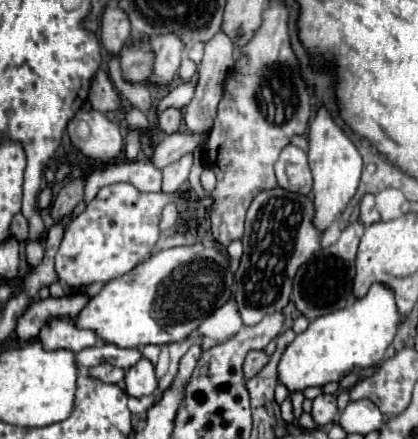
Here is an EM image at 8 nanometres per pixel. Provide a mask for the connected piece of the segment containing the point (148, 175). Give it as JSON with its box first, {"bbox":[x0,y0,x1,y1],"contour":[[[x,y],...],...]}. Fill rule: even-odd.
{"bbox":[84,160,162,202],"contour":[[[142,160],[142,162],[120,162],[120,164],[112,164],[112,166],[106,166],[104,170],[100,172],[94,172],[86,178],[86,184],[90,184],[88,193],[85,195],[84,202],[86,199],[92,201],[104,186],[108,184],[116,184],[116,182],[130,182],[134,184],[138,190],[142,192],[158,192],[160,190],[160,184],[162,184],[162,170],[156,168],[150,160]]]}

